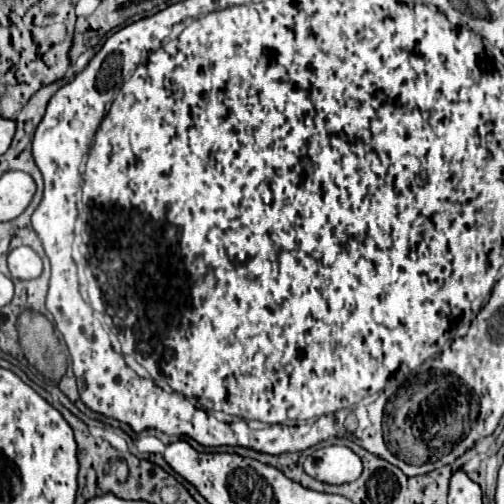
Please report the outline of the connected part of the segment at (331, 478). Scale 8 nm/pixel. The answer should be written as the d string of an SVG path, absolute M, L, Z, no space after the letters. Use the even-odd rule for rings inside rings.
M329 445L325 449L313 451L305 463L305 473L317 481L329 485L343 485L351 483L361 475L361 459L343 445Z

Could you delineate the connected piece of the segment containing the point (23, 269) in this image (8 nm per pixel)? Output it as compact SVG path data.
M17 247L17 249L13 249L7 255L7 263L9 263L11 277L21 279L21 281L37 279L41 275L41 271L43 271L41 257L31 247Z

